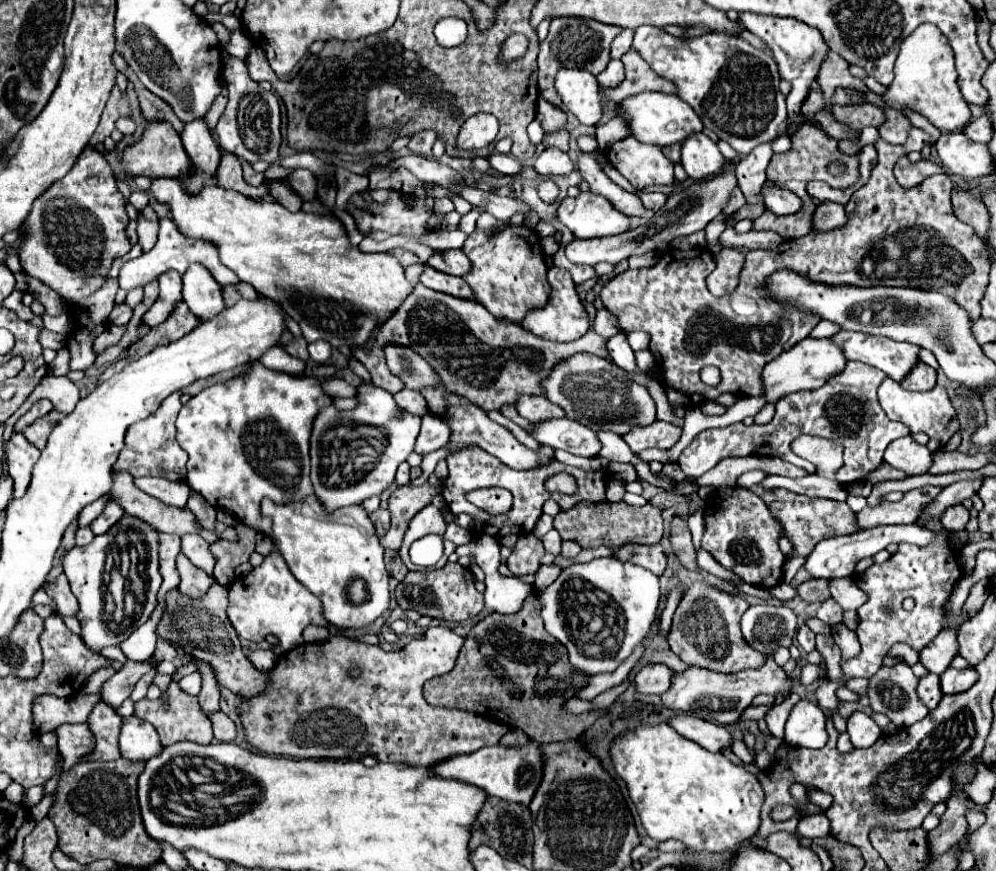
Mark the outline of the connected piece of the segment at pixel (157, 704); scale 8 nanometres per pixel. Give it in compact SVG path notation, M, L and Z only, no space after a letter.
M172 681L172 683L168 685L166 693L158 699L154 699L154 701L142 699L142 701L134 703L134 715L140 717L140 719L144 719L144 721L150 721L150 723L156 727L156 731L158 731L160 741L162 741L164 747L174 745L174 743L178 743L178 741L192 741L192 743L198 743L198 745L208 745L208 743L212 743L212 739L214 739L214 737L212 737L212 723L210 723L210 719L202 713L202 709L200 709L196 697L186 695L186 693L178 687L176 681Z

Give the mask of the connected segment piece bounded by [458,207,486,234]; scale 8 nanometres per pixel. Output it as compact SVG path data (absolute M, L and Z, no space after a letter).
M476 207L475 210L473 209L468 214L462 216L458 229L467 234L471 234L476 227L480 214L484 213L484 211L486 211L484 207Z

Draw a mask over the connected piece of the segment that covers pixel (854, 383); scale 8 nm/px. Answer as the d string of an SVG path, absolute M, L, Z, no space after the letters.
M848 361L846 369L838 375L834 375L826 385L822 385L820 389L814 389L814 391L798 391L798 393L790 393L788 397L780 399L776 403L776 415L774 419L768 423L768 425L750 425L746 427L744 423L732 423L728 427L722 427L722 429L706 429L704 433L696 435L694 441L682 451L678 463L680 463L680 469L688 475L688 477L700 477L704 475L706 471L710 471L712 467L716 467L722 459L726 457L746 457L746 455L770 455L770 457L782 457L784 461L790 461L792 465L796 467L802 467L806 473L816 473L816 467L798 457L794 451L792 451L792 441L800 435L814 435L814 437L826 437L826 439L832 439L832 441L838 441L842 447L844 447L844 465L836 471L836 481L842 483L842 485L850 485L850 483L858 483L858 481L864 481L866 475L872 471L872 467L884 463L884 449L894 441L894 439L900 439L904 435L910 433L910 429L906 429L904 425L900 423L892 423L884 409L880 407L878 399L876 399L876 391L880 387L880 383L884 381L886 373L882 371L876 371L874 367L870 365L864 365L860 361Z

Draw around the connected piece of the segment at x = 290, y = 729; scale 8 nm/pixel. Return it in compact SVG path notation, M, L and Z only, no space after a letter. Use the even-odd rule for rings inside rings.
M430 627L424 637L412 639L400 651L384 651L378 645L364 645L336 635L322 643L298 645L278 657L278 663L268 671L266 689L238 705L236 711L244 727L244 737L252 747L266 755L284 755L292 759L360 759L364 755L374 755L384 763L404 761L422 767L432 767L450 757L496 745L508 731L506 725L470 711L434 707L422 697L426 679L454 669L462 643L464 639L448 627ZM350 667L360 667L362 675L350 679Z

